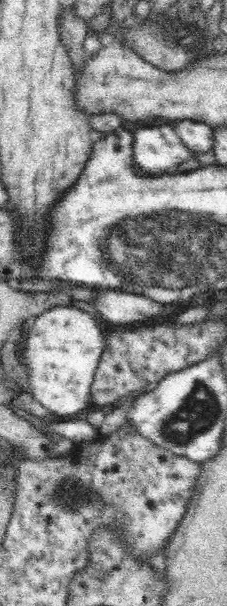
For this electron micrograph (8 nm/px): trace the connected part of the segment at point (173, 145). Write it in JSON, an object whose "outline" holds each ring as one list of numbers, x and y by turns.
{"outline":[[168,124,162,126,139,127,132,133,134,163,139,170,143,170,148,175,161,175,161,173,174,173,175,168,184,161,187,161,193,153,183,140,177,135,175,128]]}

